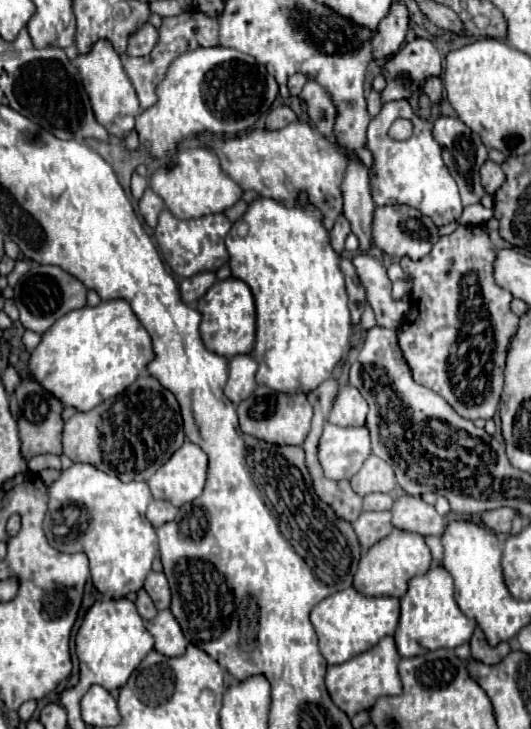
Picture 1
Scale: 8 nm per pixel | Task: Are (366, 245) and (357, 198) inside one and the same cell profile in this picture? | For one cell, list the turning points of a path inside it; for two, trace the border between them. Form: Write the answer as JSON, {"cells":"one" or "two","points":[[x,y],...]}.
{"cells":"one","points":[[358,230]]}

